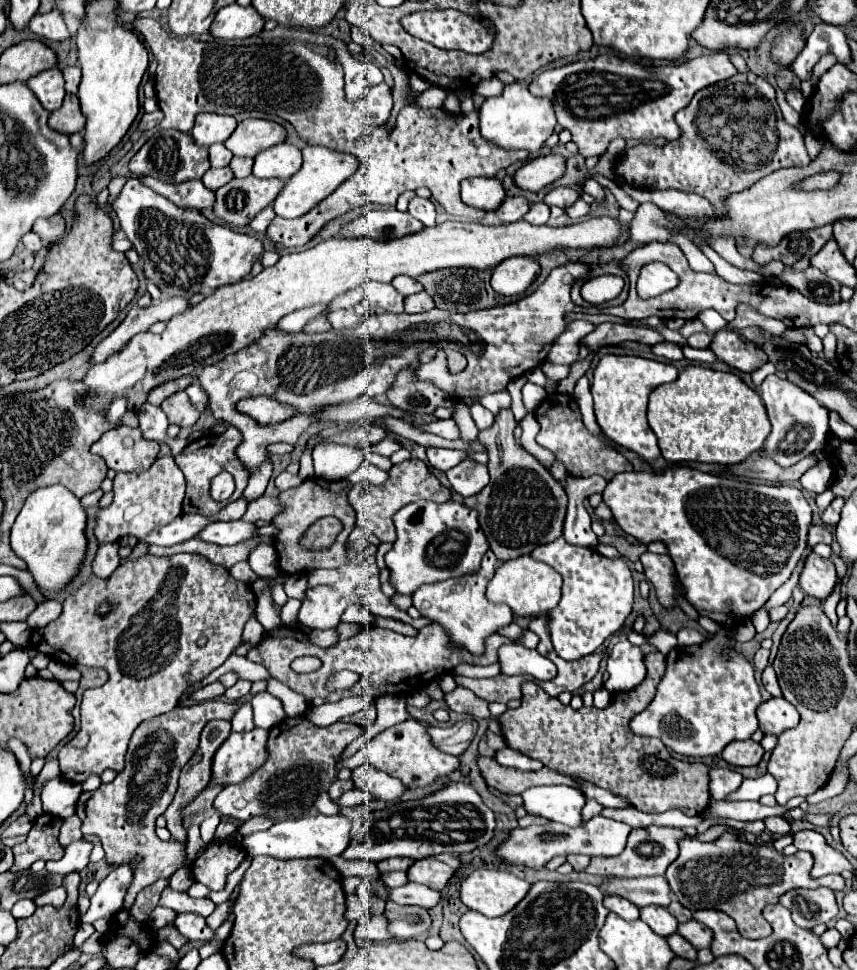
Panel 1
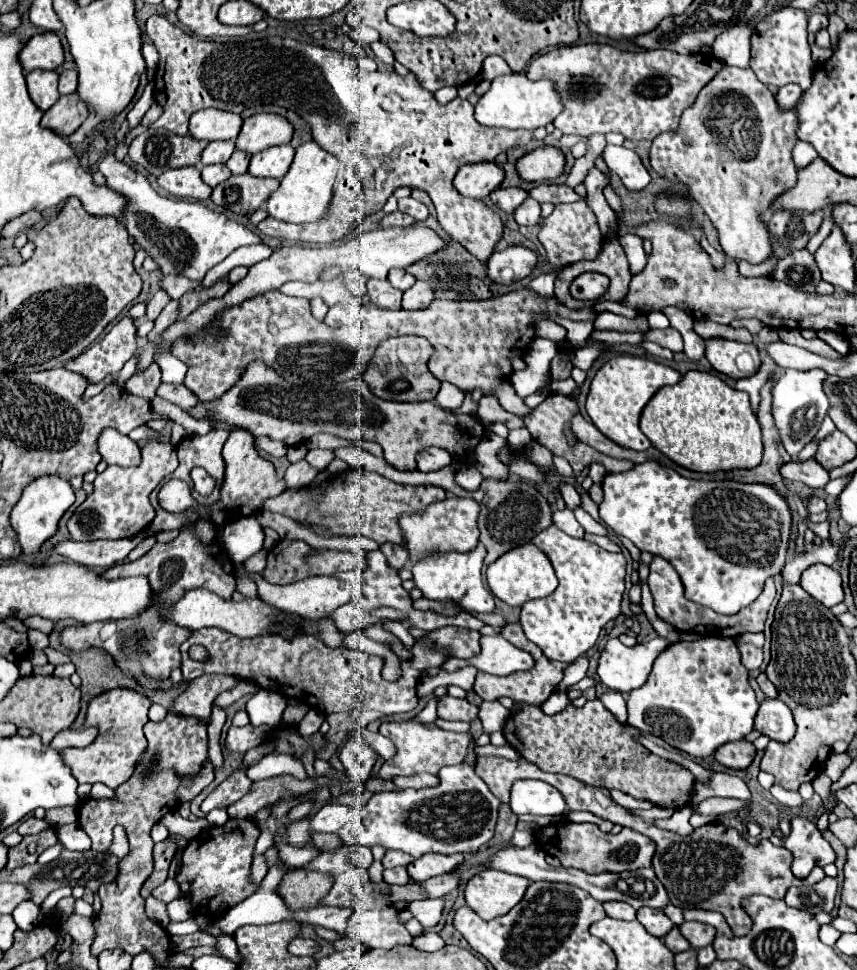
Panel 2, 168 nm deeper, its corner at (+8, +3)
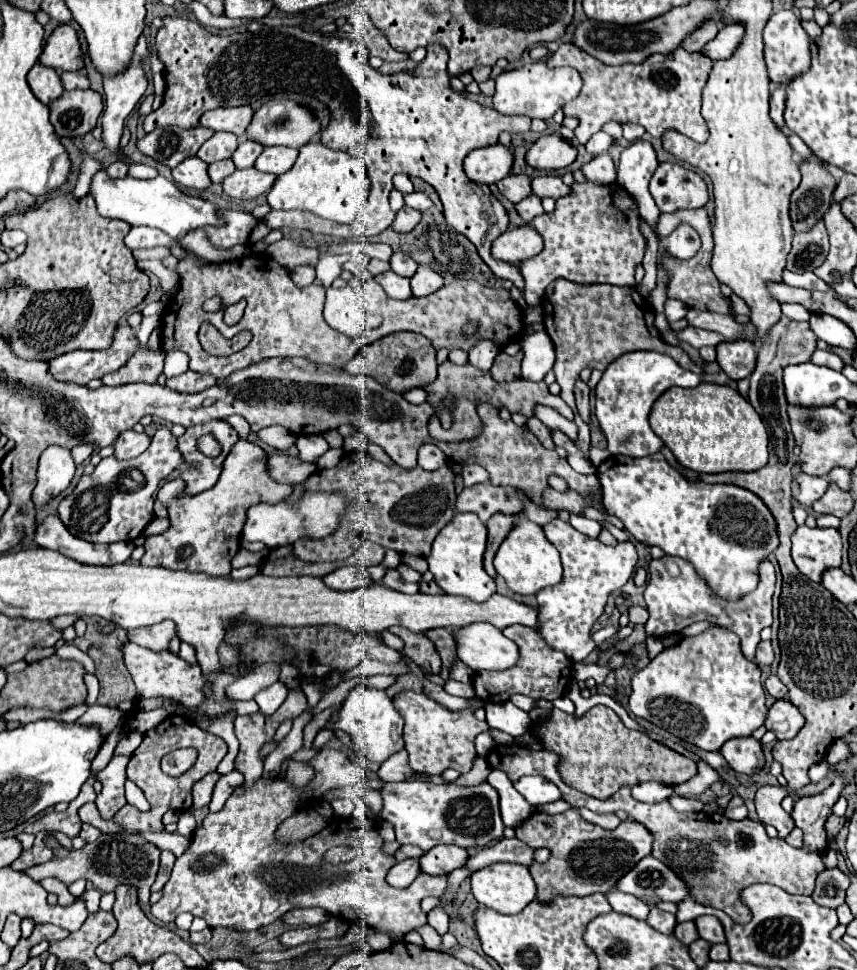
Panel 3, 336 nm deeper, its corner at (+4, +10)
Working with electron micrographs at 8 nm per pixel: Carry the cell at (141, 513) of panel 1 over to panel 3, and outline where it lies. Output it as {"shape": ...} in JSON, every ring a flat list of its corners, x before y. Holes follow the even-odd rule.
{"shape":[[158,428,146,452,132,460,116,460,114,456,102,458,90,476,82,476,74,492,64,498,58,506,60,520,78,538,88,542,118,542,136,540,154,518,152,494,160,480,182,464,178,440,170,428],[106,490,108,490,108,512,106,512]]}

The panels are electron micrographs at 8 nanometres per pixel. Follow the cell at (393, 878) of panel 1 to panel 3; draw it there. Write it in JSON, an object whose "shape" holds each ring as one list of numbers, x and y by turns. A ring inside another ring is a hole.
{"shape":[[408,858,404,862,398,862,392,866,392,870,388,872,388,884,394,888,406,888,414,882,414,878,420,874,420,866,416,858]]}

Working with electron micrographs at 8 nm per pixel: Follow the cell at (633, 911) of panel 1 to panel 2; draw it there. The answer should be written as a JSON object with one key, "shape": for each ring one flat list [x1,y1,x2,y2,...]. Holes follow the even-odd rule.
{"shape":[[608,901,608,903,604,903,604,911,612,919,624,919,624,921,634,921,636,919,636,909,632,909,628,903]]}

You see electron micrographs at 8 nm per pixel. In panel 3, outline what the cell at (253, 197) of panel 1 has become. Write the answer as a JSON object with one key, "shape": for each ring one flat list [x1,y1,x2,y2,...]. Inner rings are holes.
{"shape":[[244,168,224,178,222,186,224,186,224,194,230,198,250,200,260,194,266,194,274,186,274,182,276,182,274,174,266,174,256,168]]}

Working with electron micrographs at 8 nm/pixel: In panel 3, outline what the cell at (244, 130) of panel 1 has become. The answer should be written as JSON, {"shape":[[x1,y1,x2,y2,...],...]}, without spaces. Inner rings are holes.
{"shape":[[282,100,282,102,266,102,254,112,254,118,246,130,246,138,252,138,262,146,300,148,308,144,318,132,320,132,320,122,312,116,312,112,306,106,300,106,292,100]]}

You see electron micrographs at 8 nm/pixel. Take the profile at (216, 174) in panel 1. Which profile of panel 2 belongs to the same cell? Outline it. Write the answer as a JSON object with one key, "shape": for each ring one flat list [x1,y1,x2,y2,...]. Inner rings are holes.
{"shape":[[206,165,202,167,202,179,210,185,210,187,216,187,220,185,222,181,226,181,230,177,230,169,226,165]]}

